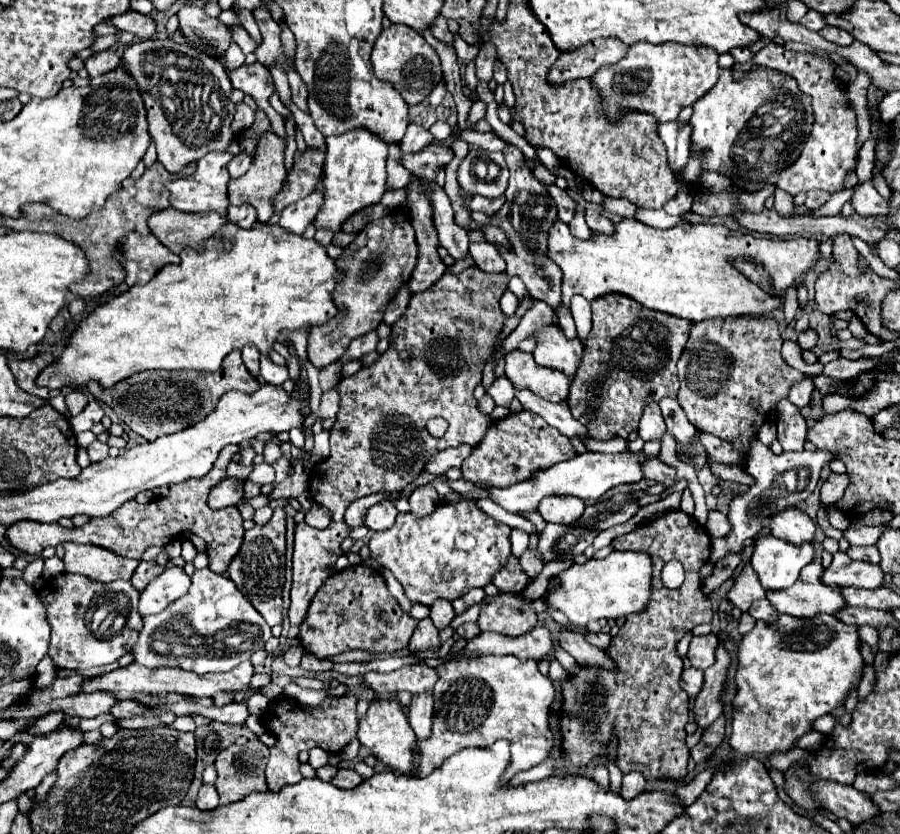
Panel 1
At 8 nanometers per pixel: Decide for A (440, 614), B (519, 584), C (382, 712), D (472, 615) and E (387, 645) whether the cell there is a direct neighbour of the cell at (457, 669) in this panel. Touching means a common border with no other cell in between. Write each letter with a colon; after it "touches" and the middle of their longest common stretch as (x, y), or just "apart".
A: apart
B: apart
C: touches (415, 757)
D: apart
E: apart

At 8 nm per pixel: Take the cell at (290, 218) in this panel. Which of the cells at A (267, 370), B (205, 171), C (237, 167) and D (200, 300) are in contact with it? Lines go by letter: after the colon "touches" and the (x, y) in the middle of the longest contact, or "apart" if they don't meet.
A: apart
B: apart
C: apart
D: touches (289, 231)

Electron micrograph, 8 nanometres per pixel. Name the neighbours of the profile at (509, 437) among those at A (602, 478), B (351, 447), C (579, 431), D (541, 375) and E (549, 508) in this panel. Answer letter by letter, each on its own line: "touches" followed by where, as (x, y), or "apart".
A: touches (534, 473)
B: touches (484, 435)
C: touches (547, 422)
D: apart
E: apart

